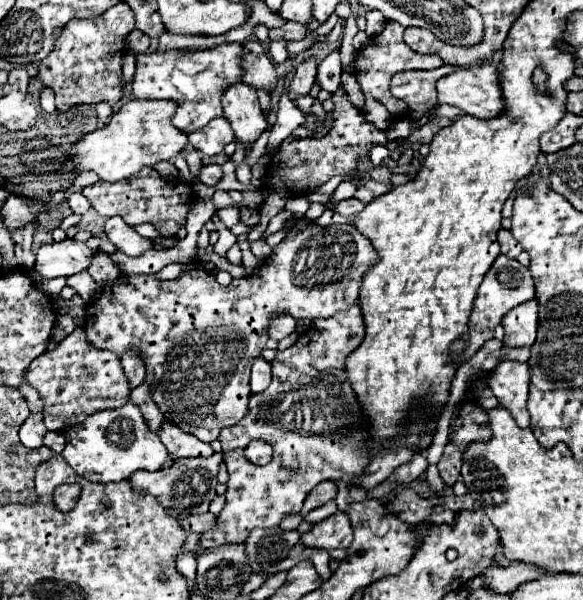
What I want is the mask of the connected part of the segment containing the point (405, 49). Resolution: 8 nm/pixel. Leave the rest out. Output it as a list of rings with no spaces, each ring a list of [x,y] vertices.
[[[388,21],[384,31],[374,35],[370,39],[370,43],[366,45],[366,49],[358,51],[354,63],[354,75],[362,87],[364,93],[372,95],[374,99],[378,99],[380,103],[386,105],[386,109],[390,111],[392,117],[404,117],[406,115],[406,103],[402,103],[400,99],[394,99],[390,95],[390,75],[398,73],[398,71],[406,71],[406,69],[436,69],[442,65],[442,59],[438,55],[420,55],[416,51],[412,51],[404,39],[402,39],[402,33],[404,33],[404,27],[400,23],[394,23],[394,21]]]

